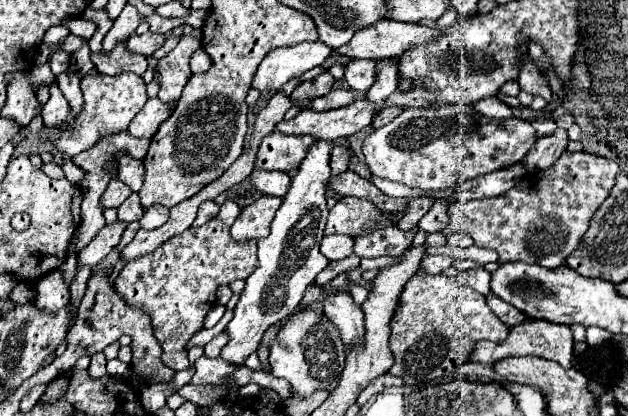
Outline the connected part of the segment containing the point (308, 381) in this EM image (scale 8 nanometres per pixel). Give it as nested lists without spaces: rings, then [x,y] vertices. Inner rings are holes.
[[[312,309],[298,311],[280,327],[276,341],[270,347],[270,365],[272,375],[282,377],[292,385],[292,397],[308,399],[320,389],[332,393],[338,387],[346,365],[346,349],[340,343],[336,327],[328,323],[326,315],[320,315]]]

